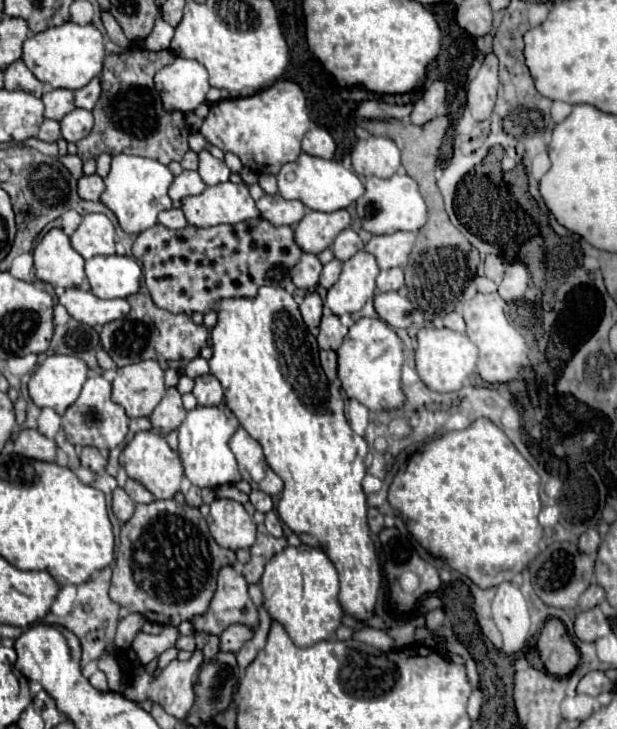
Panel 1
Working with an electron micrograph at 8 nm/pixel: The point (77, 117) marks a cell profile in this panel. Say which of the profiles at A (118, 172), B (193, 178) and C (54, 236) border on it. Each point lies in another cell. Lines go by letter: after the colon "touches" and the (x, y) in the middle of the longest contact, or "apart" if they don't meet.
A: apart
B: apart
C: apart

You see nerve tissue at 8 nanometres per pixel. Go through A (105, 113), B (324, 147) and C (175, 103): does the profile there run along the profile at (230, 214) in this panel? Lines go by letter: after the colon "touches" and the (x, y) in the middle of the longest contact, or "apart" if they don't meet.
A: apart
B: apart
C: apart

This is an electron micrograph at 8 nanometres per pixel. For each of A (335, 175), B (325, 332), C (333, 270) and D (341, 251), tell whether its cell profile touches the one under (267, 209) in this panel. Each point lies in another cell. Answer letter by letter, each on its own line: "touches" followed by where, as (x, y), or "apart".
A: touches (293, 199)
B: apart
C: apart
D: apart

